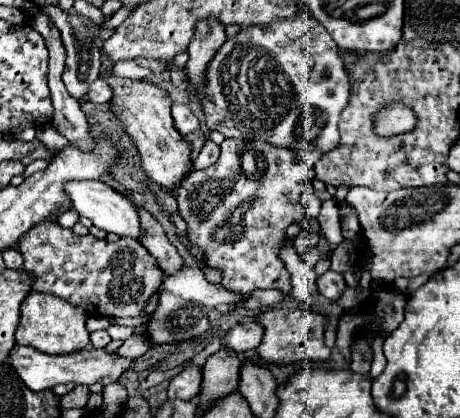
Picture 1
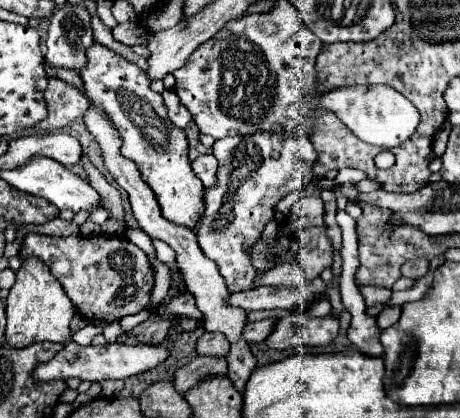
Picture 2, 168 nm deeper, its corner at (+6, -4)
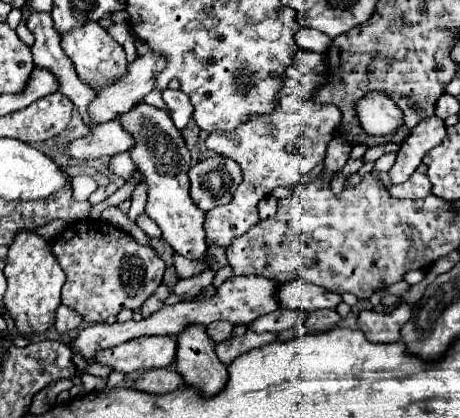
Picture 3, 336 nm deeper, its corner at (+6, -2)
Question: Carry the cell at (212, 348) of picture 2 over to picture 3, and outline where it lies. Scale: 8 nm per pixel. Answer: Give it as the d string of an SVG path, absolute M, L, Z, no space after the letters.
M213 322L213 324L207 326L207 334L209 334L215 342L221 342L221 340L227 340L227 338L231 336L233 328L235 328L235 326L229 324L229 322Z

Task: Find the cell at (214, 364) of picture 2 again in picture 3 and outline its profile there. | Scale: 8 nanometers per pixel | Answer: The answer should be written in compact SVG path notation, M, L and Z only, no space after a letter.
M247 326L245 336L231 336L229 340L217 344L215 352L217 352L219 360L225 360L225 364L231 364L237 356L241 356L241 354L245 354L245 352L249 352L253 348L265 346L265 344L269 344L273 340L277 340L277 334L273 334L273 332L267 332L267 334L261 332L259 334L259 332L253 332L251 326Z

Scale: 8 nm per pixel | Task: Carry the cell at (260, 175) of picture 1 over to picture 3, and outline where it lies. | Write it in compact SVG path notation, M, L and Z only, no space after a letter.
M299 50L293 64L285 70L281 90L277 92L277 108L273 112L253 114L241 128L233 132L215 132L205 140L209 150L237 160L243 170L243 182L233 200L227 206L217 206L207 212L207 242L227 248L235 236L245 234L259 222L257 202L261 198L269 196L277 186L293 188L303 174L323 162L327 144L333 138L333 124L341 120L341 112L337 112L333 104L313 104L313 92L317 92L321 80L325 80L325 54Z

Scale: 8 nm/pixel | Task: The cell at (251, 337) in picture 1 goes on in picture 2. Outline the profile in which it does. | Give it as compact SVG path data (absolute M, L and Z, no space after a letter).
M261 320L261 322L251 322L245 326L243 330L243 338L247 344L255 344L255 342L263 342L273 330L273 320Z

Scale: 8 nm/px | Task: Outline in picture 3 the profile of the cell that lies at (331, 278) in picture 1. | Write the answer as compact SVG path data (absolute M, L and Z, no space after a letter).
M399 304L393 312L383 314L383 312L373 312L365 310L359 314L357 326L363 330L367 340L371 342L397 342L401 338L401 328L409 320L411 306L409 304Z

